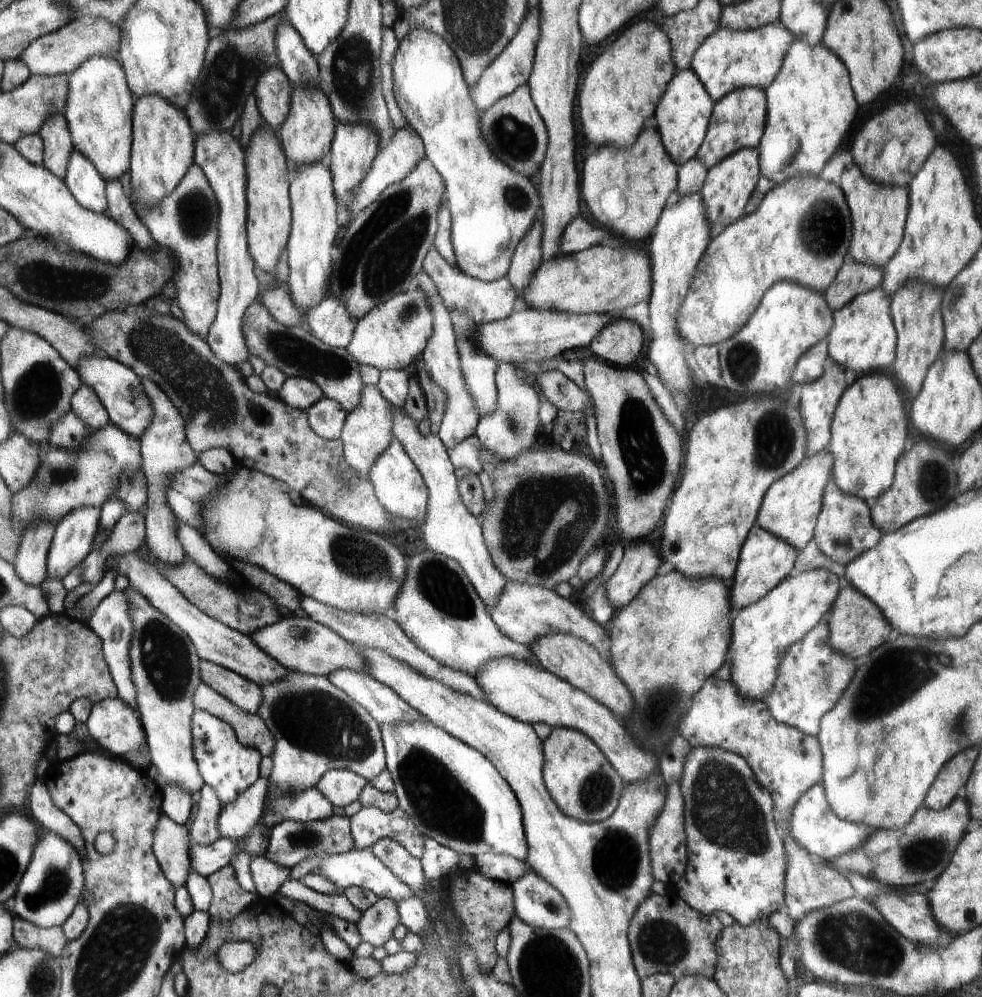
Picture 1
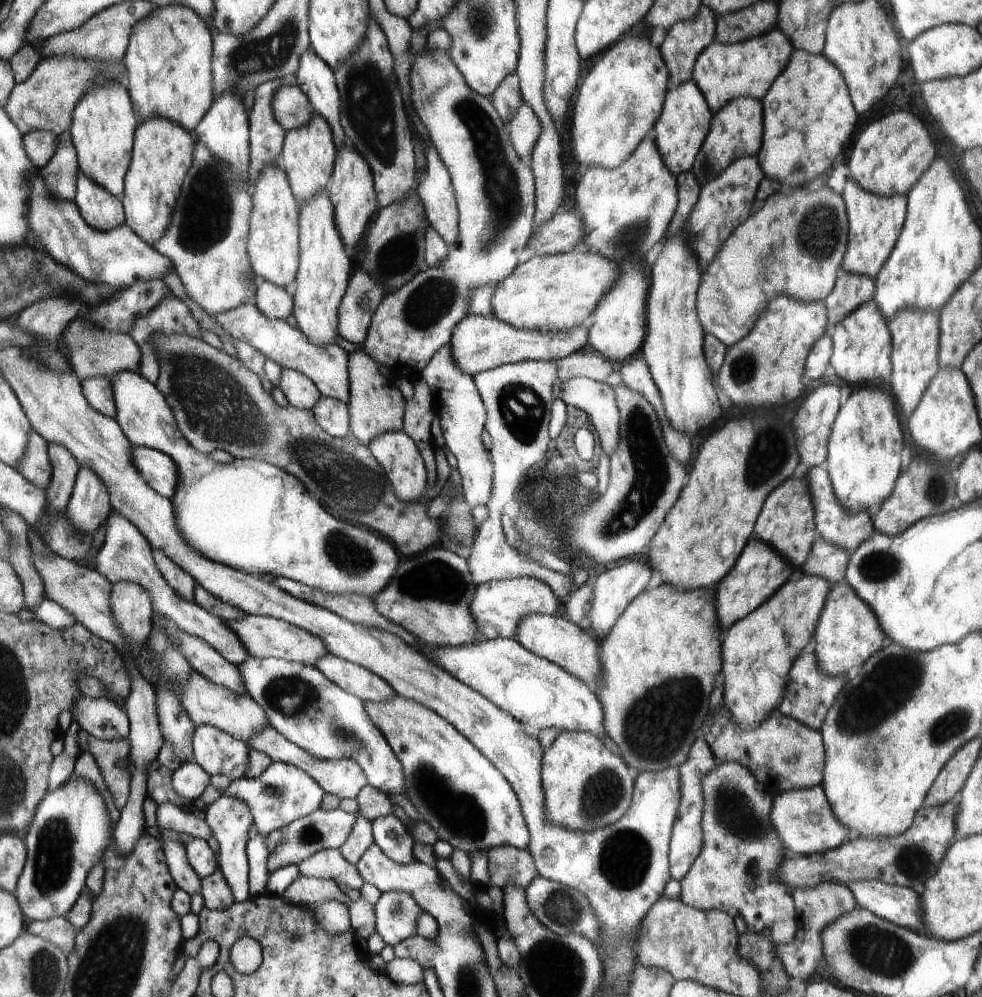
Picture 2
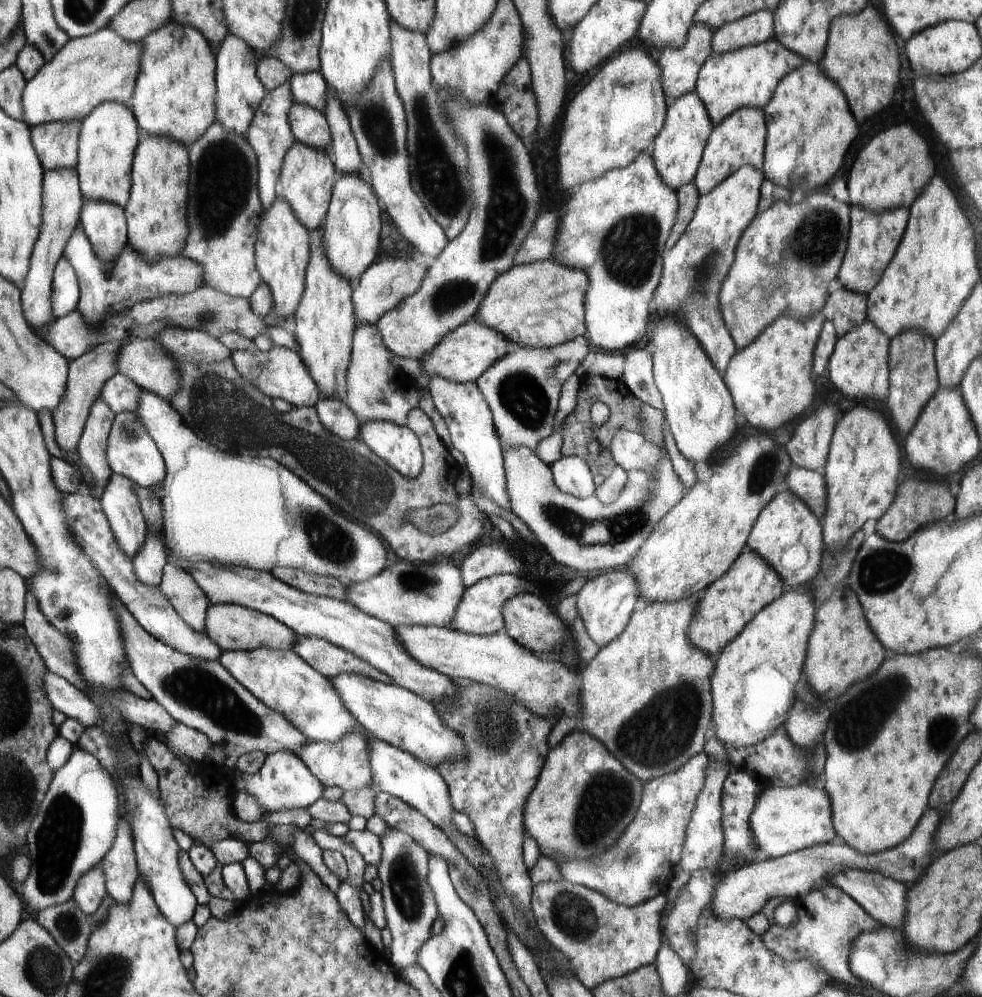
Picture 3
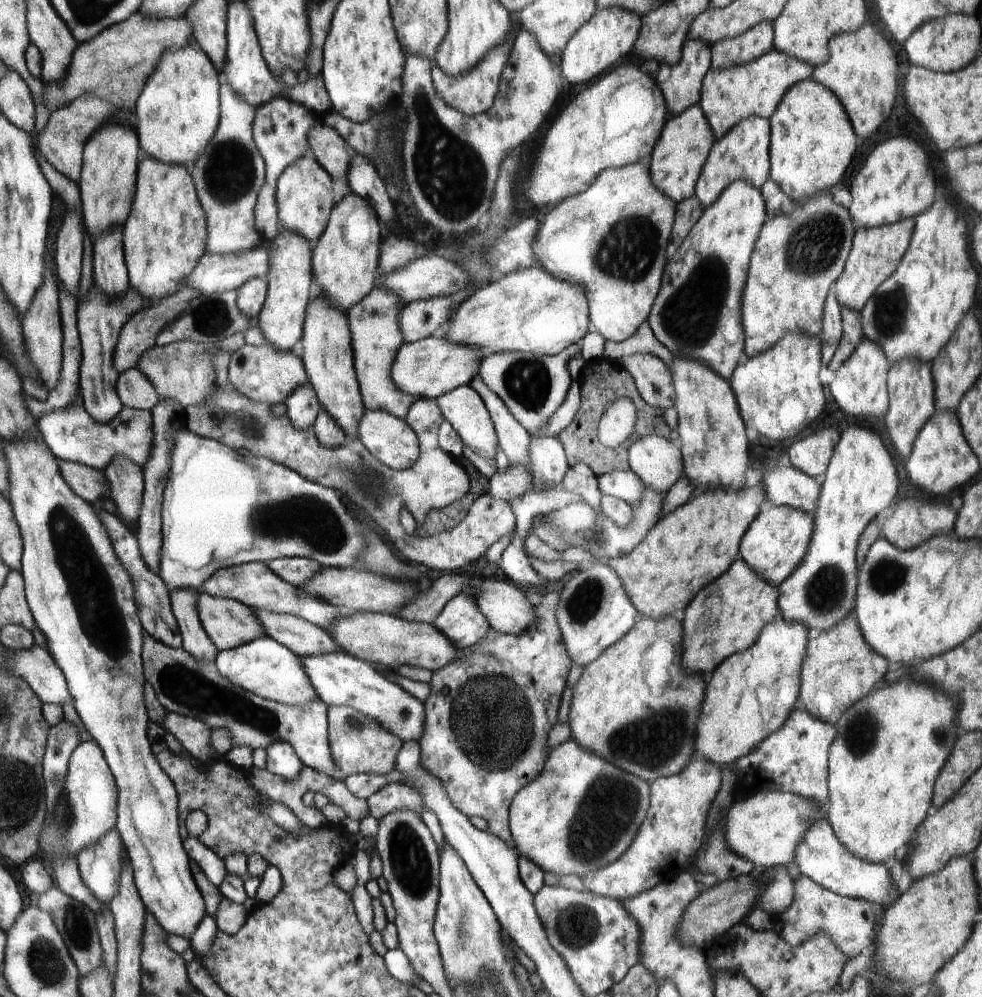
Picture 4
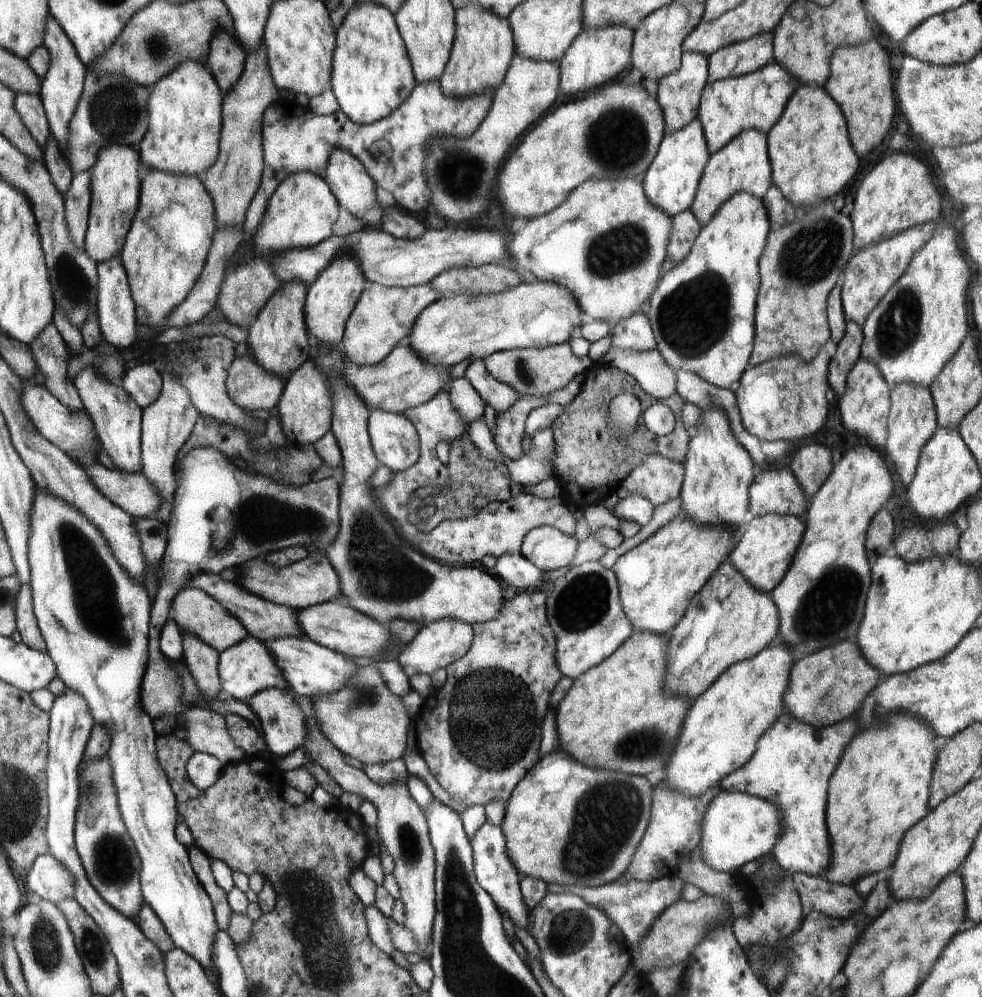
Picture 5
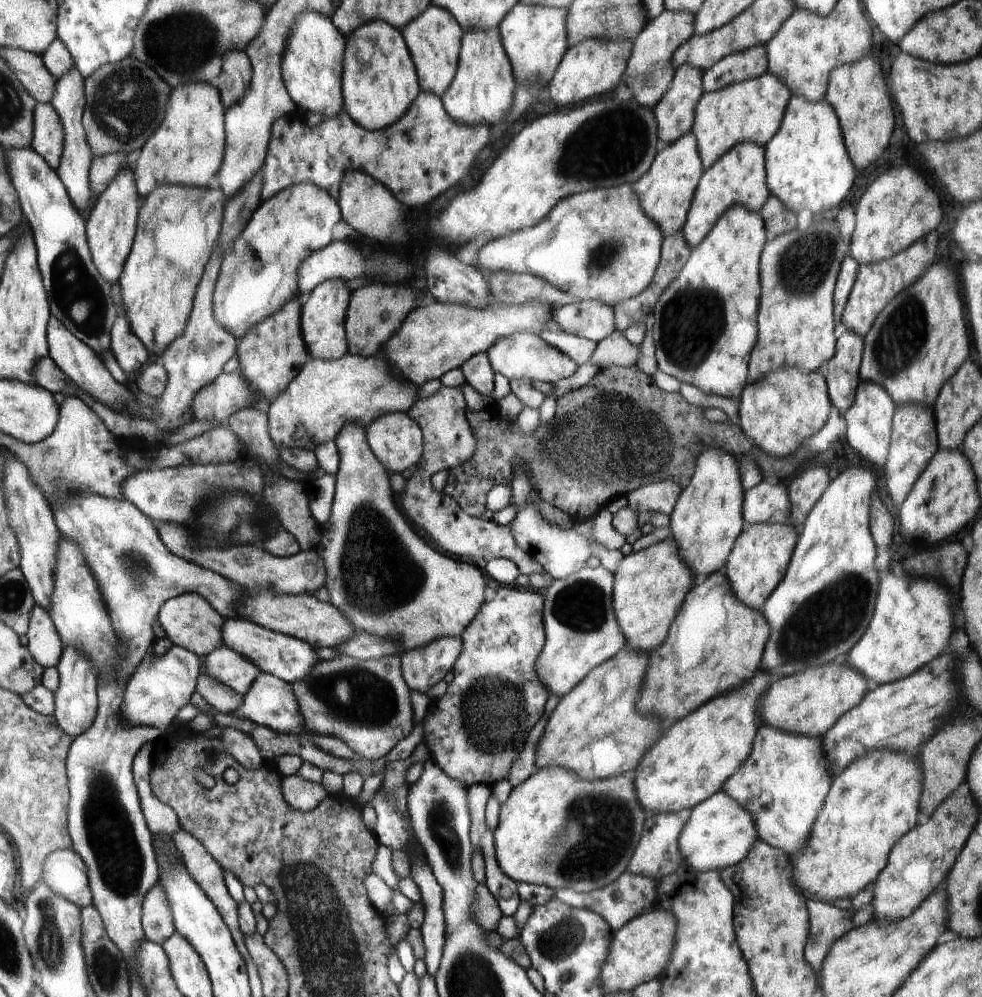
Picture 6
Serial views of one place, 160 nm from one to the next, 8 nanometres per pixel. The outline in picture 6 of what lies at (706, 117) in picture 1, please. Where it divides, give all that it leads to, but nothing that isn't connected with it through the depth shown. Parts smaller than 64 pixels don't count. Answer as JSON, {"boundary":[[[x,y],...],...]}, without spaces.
{"boundary":[[[690,131],[678,142],[661,148],[650,170],[635,182],[634,189],[639,195],[643,211],[659,225],[664,237],[676,235],[686,226],[687,215],[690,214],[695,190],[703,172],[703,159],[698,141]]]}

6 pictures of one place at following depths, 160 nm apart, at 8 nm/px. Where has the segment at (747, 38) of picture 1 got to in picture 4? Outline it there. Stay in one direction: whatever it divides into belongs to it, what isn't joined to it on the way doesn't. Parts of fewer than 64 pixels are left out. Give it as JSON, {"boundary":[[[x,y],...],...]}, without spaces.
{"boundary":[[[768,51],[759,59],[745,65],[714,68],[704,80],[704,104],[699,104],[719,141],[744,119],[751,116],[769,119],[776,112],[786,91],[801,80],[810,79],[813,68],[804,61],[795,59],[780,51]]]}

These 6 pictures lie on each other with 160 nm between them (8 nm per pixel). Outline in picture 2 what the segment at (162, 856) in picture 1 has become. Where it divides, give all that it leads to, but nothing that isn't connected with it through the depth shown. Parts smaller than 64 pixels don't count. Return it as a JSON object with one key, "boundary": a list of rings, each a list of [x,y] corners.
{"boundary":[[[164,841],[164,858],[174,879],[184,892],[191,895],[201,892],[201,878],[190,866],[185,844],[180,841]]]}

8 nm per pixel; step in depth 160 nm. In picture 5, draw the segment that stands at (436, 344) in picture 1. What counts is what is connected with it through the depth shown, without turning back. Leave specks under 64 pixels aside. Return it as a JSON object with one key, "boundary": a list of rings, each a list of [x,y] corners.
{"boundary":[[[465,377],[457,378],[451,382],[447,391],[452,406],[460,412],[467,427],[484,416],[486,404]]]}

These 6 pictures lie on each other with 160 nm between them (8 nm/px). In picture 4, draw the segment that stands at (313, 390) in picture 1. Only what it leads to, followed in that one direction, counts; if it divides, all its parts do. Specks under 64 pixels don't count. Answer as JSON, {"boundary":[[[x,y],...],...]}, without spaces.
{"boundary":[[[270,343],[244,345],[230,354],[228,380],[231,386],[255,403],[284,403],[287,396],[302,383],[308,383],[299,354],[276,350]]]}

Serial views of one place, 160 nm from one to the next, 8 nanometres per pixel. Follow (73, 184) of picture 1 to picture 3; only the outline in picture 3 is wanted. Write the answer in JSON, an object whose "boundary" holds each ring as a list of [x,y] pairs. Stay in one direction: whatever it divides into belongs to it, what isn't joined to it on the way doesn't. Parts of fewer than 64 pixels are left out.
{"boundary":[[[84,199],[80,222],[95,255],[104,263],[119,259],[127,246],[127,219],[122,207]]]}

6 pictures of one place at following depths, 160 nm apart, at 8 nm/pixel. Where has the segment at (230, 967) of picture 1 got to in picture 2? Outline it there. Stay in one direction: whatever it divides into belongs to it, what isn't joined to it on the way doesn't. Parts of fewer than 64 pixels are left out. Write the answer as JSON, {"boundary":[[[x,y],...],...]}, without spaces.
{"boundary":[[[243,936],[231,946],[229,957],[238,973],[252,974],[260,968],[263,961],[261,944],[250,936]]]}

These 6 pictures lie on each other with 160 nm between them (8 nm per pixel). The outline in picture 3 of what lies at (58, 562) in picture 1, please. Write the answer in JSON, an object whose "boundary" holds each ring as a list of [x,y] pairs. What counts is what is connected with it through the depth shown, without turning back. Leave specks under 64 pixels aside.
{"boundary":[[[100,396],[96,397],[77,444],[76,451],[94,479],[95,490],[92,495],[98,498],[105,491],[112,474],[106,459],[106,448],[115,416],[107,402]]]}

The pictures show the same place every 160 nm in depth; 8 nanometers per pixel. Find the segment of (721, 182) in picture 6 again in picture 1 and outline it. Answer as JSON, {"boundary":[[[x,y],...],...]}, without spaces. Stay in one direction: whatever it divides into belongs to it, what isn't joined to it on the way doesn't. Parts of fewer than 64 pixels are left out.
{"boundary":[[[737,88],[714,103],[704,142],[696,153],[706,170],[716,167],[736,151],[758,148],[767,124],[767,95],[761,88]]]}

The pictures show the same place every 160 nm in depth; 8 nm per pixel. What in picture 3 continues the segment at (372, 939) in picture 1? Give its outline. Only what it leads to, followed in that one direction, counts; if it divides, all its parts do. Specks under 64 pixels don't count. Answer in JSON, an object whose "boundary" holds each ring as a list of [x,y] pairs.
{"boundary":[[[388,827],[381,840],[383,854],[377,874],[383,884],[386,924],[392,935],[390,958],[402,970],[418,965],[418,951],[431,937],[433,922],[439,917],[437,902],[427,881],[430,856],[409,834],[397,828]]]}

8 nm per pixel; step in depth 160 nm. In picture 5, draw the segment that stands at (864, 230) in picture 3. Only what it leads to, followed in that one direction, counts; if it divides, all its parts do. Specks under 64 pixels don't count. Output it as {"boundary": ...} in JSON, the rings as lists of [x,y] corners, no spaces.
{"boundary":[[[936,222],[930,224],[916,224],[904,232],[898,232],[892,238],[886,238],[882,242],[870,244],[866,248],[858,248],[852,254],[848,264],[845,266],[840,277],[840,298],[842,301],[845,317],[854,320],[856,324],[863,326],[868,314],[874,310],[874,307],[880,298],[892,288],[894,284],[908,268],[912,256],[924,248],[924,244],[932,238],[936,230]]]}

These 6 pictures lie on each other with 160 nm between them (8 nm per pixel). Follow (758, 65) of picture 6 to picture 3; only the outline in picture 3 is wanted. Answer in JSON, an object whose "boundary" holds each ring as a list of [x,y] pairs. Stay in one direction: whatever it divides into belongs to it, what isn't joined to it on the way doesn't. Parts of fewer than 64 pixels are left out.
{"boundary":[[[758,11],[734,23],[723,24],[715,30],[712,48],[717,53],[724,54],[738,51],[742,47],[766,43],[775,34],[772,15],[773,11]]]}

